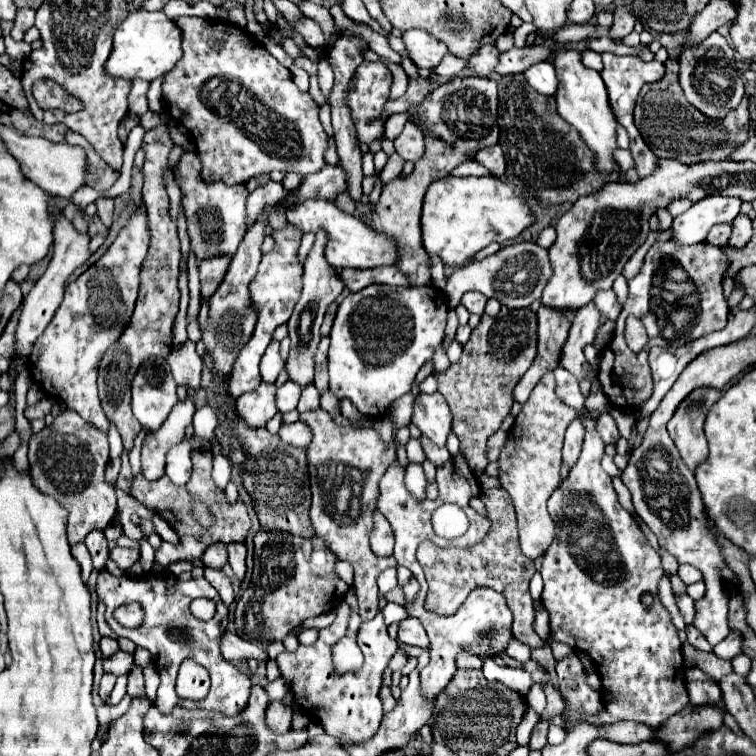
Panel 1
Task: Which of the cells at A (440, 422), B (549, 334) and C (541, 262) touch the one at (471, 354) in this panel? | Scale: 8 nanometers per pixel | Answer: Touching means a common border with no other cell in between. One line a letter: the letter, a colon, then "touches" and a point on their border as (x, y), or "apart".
A: touches (448, 407)
B: touches (533, 359)
C: touches (515, 308)

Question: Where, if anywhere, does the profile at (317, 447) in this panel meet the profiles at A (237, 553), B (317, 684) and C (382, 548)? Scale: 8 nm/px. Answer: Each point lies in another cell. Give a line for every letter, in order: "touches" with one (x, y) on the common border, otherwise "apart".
A: apart
B: touches (372, 618)
C: touches (369, 535)

